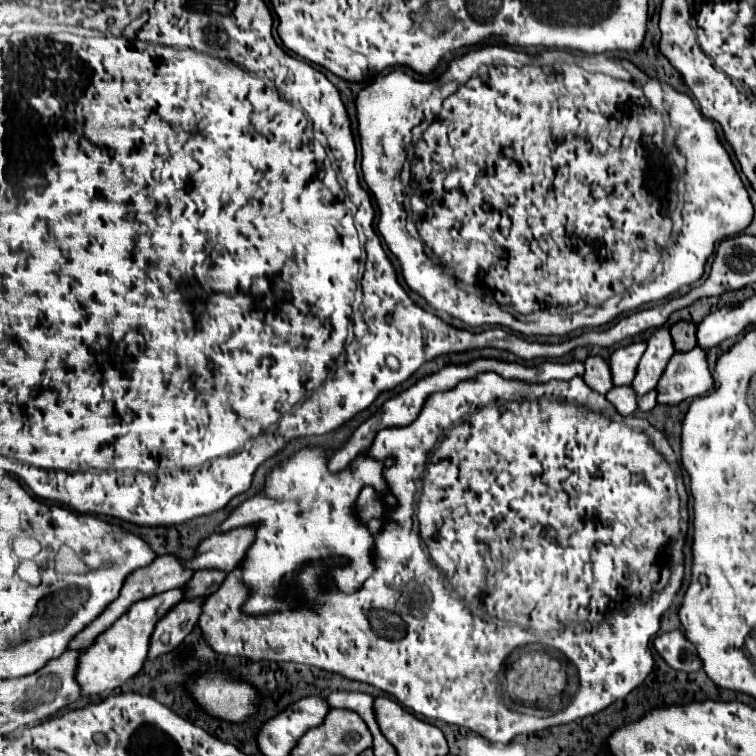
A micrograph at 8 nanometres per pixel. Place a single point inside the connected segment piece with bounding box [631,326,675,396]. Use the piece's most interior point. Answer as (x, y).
(660, 348)

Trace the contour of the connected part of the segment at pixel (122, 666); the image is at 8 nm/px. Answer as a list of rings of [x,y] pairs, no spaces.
[[[173,588],[171,592],[163,592],[163,596],[151,596],[147,600],[139,600],[129,608],[125,616],[121,616],[109,630],[105,630],[95,640],[93,646],[85,648],[77,668],[77,680],[81,684],[83,694],[111,692],[119,688],[125,680],[135,676],[147,658],[155,624],[181,600],[183,600],[183,588]]]

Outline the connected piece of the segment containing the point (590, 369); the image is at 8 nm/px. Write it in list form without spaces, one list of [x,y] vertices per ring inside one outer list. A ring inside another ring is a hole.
[[[593,354],[593,356],[589,356],[585,360],[585,374],[583,374],[583,378],[599,394],[607,394],[611,390],[611,386],[613,386],[609,362],[603,356],[599,356],[599,354]]]

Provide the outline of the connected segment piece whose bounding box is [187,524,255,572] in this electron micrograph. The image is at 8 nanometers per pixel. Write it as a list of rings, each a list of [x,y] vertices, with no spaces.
[[[255,524],[231,532],[215,532],[199,544],[195,558],[191,558],[187,566],[193,570],[219,568],[231,572],[243,560],[247,548],[251,548],[251,540],[255,540]]]

